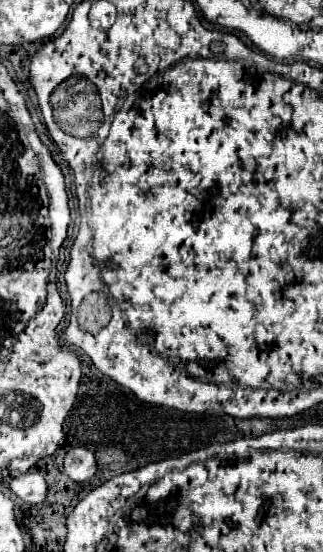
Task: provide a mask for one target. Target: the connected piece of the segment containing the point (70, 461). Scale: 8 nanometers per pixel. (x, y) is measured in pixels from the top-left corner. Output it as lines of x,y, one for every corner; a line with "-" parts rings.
72,447
64,457
64,471
76,483
88,481
96,473
94,455
86,447

